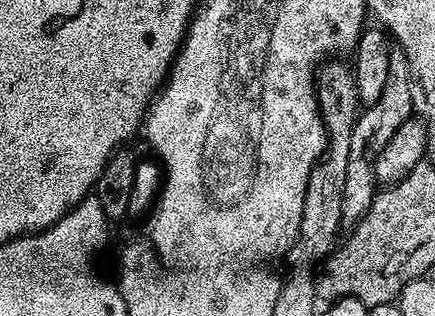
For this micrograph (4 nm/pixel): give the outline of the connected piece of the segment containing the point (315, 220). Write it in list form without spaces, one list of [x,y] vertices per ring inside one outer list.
[[[331,60],[322,65],[317,72],[317,97],[319,114],[323,117],[327,128],[327,149],[311,173],[311,183],[307,185],[301,228],[297,240],[291,245],[289,251],[292,267],[301,264],[318,267],[335,249],[337,239],[340,237],[339,221],[344,221],[345,218],[343,193],[345,192],[345,168],[349,168],[349,144],[355,122],[361,113],[354,69],[348,63],[346,66],[343,60]]]

